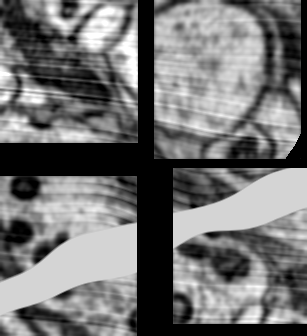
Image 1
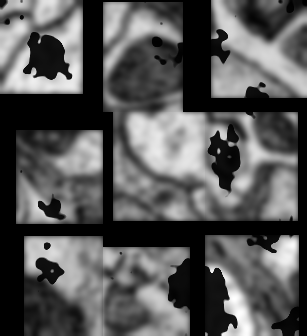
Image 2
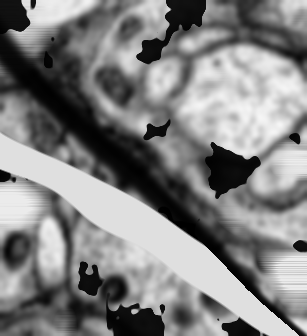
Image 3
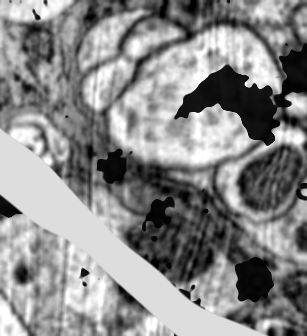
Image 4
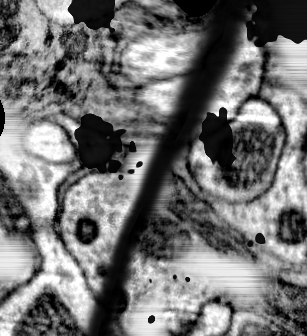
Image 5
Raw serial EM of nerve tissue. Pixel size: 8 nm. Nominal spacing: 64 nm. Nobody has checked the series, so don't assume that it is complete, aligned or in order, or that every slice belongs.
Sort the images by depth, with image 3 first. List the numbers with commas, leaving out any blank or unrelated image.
3, 1, 5, 4, 2

